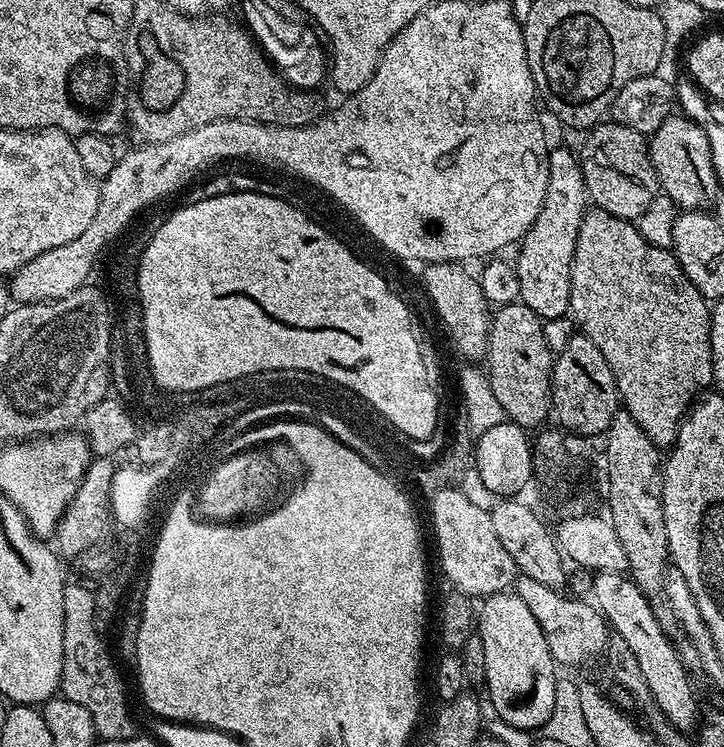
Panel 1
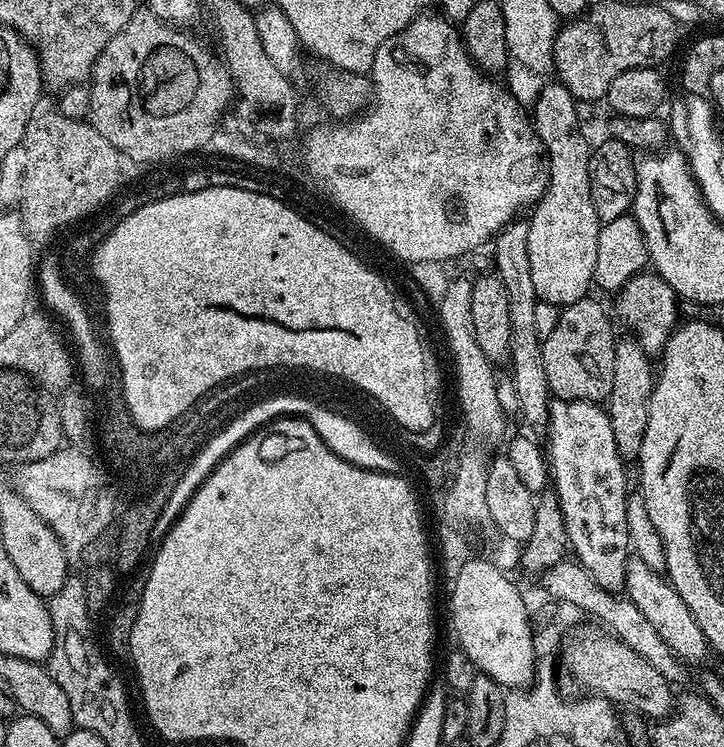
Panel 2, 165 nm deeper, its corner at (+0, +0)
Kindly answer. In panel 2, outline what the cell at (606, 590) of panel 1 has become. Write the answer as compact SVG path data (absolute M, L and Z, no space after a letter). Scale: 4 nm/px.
M553 399L548 405L547 436L546 461L551 483L562 506L571 555L588 571L590 578L598 582L598 586L607 592L619 593L624 588L626 564L630 559L626 522L630 489L628 476L624 473L626 460L614 442L614 430L610 427L607 411L600 404L592 404L589 400Z

